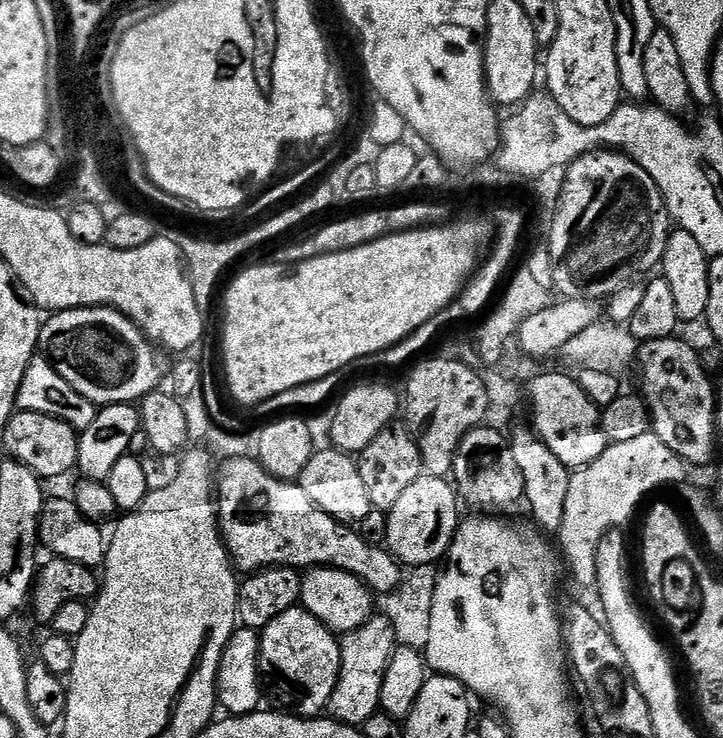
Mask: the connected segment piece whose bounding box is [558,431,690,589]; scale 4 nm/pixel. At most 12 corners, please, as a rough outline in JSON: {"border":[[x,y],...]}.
{"border":[[653,431],[575,469],[558,533],[591,589],[596,551],[655,488],[689,479]]}

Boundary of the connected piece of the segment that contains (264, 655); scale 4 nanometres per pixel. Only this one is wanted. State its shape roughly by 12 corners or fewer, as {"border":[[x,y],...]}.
{"border":[[303,606],[260,632],[266,696],[325,715],[340,640]]}

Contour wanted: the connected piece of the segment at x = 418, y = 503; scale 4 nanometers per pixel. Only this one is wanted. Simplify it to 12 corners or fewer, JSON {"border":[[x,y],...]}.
{"border":[[421,475],[388,513],[401,565],[439,565],[462,523],[447,479]]}

